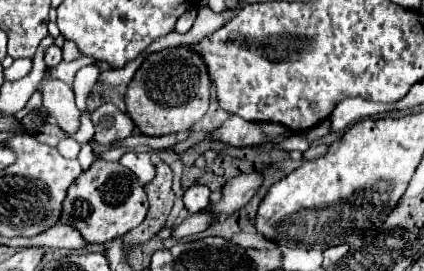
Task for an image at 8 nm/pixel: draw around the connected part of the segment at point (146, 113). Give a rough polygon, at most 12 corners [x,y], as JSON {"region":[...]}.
{"region":[[188,47],[146,57],[126,113],[150,137],[188,131],[212,83]]}

